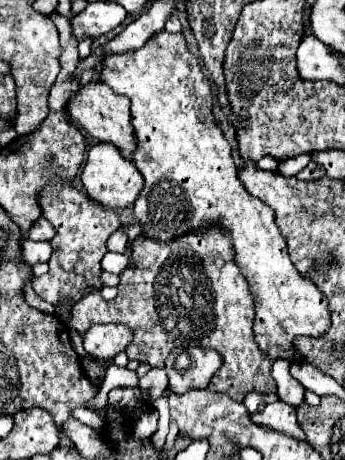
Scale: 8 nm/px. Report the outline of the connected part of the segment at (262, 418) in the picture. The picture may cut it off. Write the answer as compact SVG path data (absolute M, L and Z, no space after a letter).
M280 401L270 403L266 405L264 412L256 412L250 416L256 425L264 425L268 429L282 431L290 437L296 437L298 441L306 441L306 435L296 421L296 409L288 407L286 403L280 403Z

